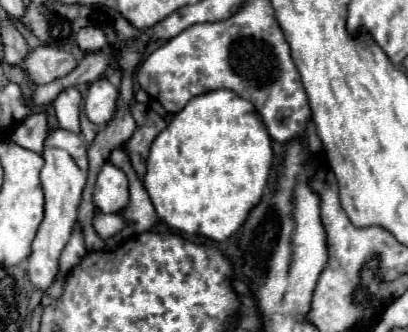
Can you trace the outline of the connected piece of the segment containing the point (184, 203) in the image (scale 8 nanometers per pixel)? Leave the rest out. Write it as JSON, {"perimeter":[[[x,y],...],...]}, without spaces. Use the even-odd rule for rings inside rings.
{"perimeter":[[[208,91],[190,99],[154,139],[144,187],[156,215],[168,227],[186,235],[224,241],[240,229],[252,207],[260,203],[272,161],[272,139],[256,107],[232,91]]]}

